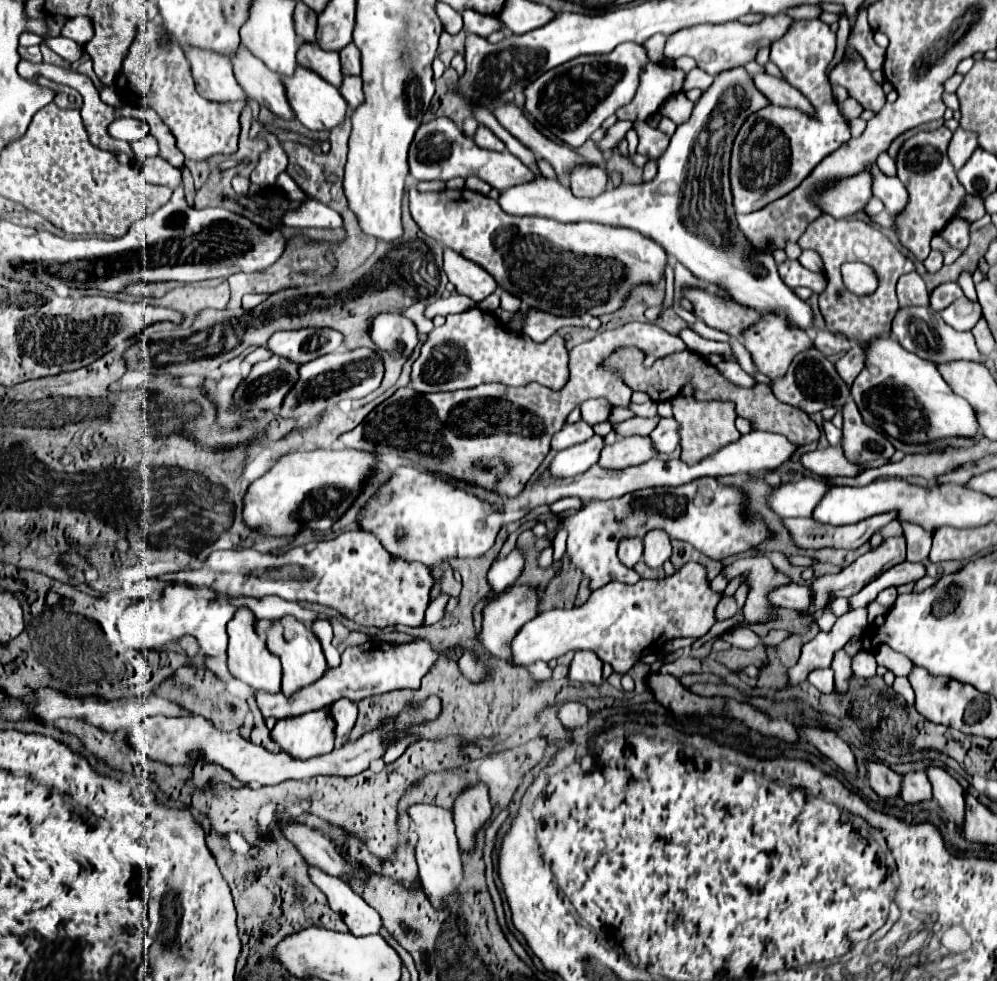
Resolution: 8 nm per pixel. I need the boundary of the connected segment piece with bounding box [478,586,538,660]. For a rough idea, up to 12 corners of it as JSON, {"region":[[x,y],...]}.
{"region":[[526,586],[484,608],[480,642],[508,660],[508,640],[536,616]]}

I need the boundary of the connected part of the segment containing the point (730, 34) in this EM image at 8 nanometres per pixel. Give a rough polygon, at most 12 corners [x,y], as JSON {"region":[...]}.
{"region":[[700,24],[668,38],[664,58],[690,56],[710,76],[752,62],[792,24]]}

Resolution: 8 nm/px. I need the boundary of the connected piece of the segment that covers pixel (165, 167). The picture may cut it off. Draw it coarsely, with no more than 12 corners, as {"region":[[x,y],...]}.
{"region":[[162,158],[142,162],[142,174],[150,184],[176,190],[182,184],[180,168]]}

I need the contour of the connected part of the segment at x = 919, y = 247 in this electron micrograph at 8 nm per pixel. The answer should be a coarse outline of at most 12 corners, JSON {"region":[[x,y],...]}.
{"region":[[942,126],[904,142],[900,242],[922,262],[966,190]]}

